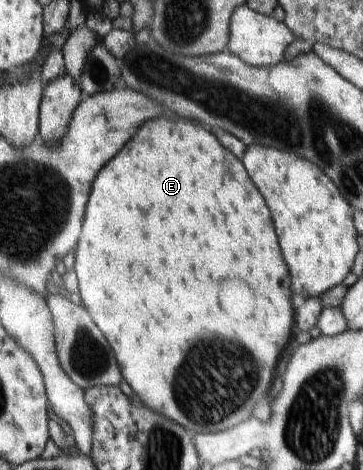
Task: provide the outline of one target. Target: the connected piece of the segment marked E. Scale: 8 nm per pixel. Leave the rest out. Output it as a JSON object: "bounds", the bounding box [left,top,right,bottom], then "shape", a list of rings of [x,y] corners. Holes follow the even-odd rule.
{"bounds":[72,115,296,432],"shape":[[[173,115],[147,120],[135,132],[135,136],[101,168],[97,178],[93,181],[83,217],[83,230],[81,230],[79,242],[75,245],[75,258],[72,260],[73,269],[78,278],[82,304],[89,310],[93,322],[113,349],[121,377],[149,410],[165,414],[167,418],[179,422],[181,426],[193,432],[219,432],[219,430],[227,430],[247,420],[251,416],[251,410],[269,396],[271,378],[273,378],[271,374],[275,371],[283,350],[286,350],[296,333],[295,312],[293,312],[293,300],[291,300],[294,294],[291,290],[289,266],[283,262],[284,256],[281,256],[265,200],[259,194],[259,190],[253,186],[245,170],[239,158],[221,146],[221,142],[211,131],[205,130],[195,121],[190,122],[189,119]],[[227,278],[241,278],[251,288],[251,294],[255,298],[251,314],[247,314],[243,320],[233,320],[231,316],[227,316],[221,304],[217,302],[219,286]],[[225,406],[229,414],[229,424],[223,424]]]}

